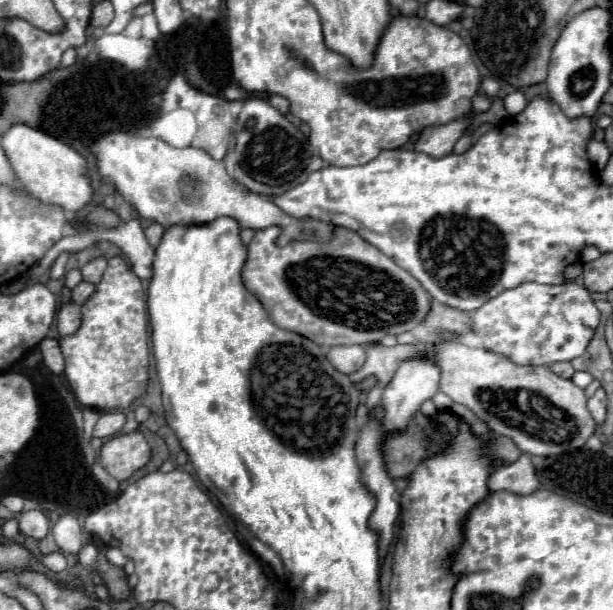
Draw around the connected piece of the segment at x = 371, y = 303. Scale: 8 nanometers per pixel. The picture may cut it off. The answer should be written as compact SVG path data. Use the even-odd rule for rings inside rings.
M279 227L261 229L255 233L247 245L247 261L243 265L241 277L249 293L253 293L271 321L281 329L305 335L321 347L333 345L365 345L371 341L381 341L385 335L399 335L413 331L423 323L431 307L431 295L411 277L405 269L399 269L391 257L379 253L371 243L363 241L351 229L337 229L337 235L327 243L315 241L293 241L291 245L277 247L275 237Z

